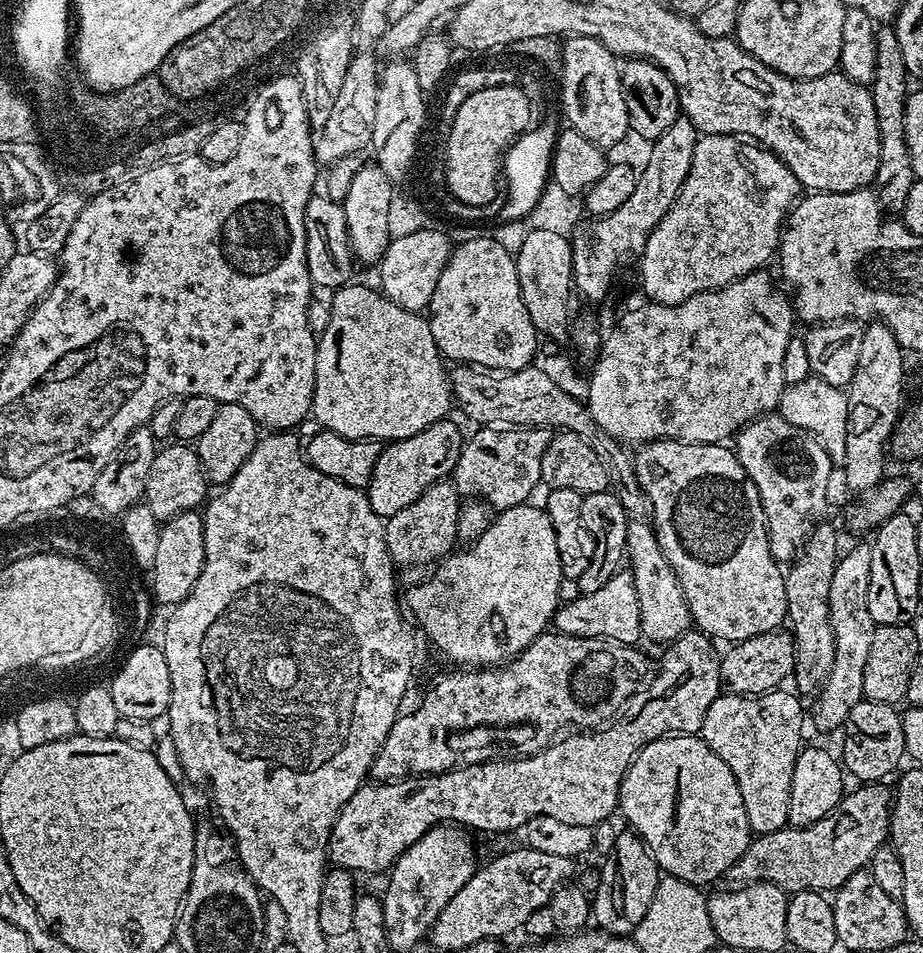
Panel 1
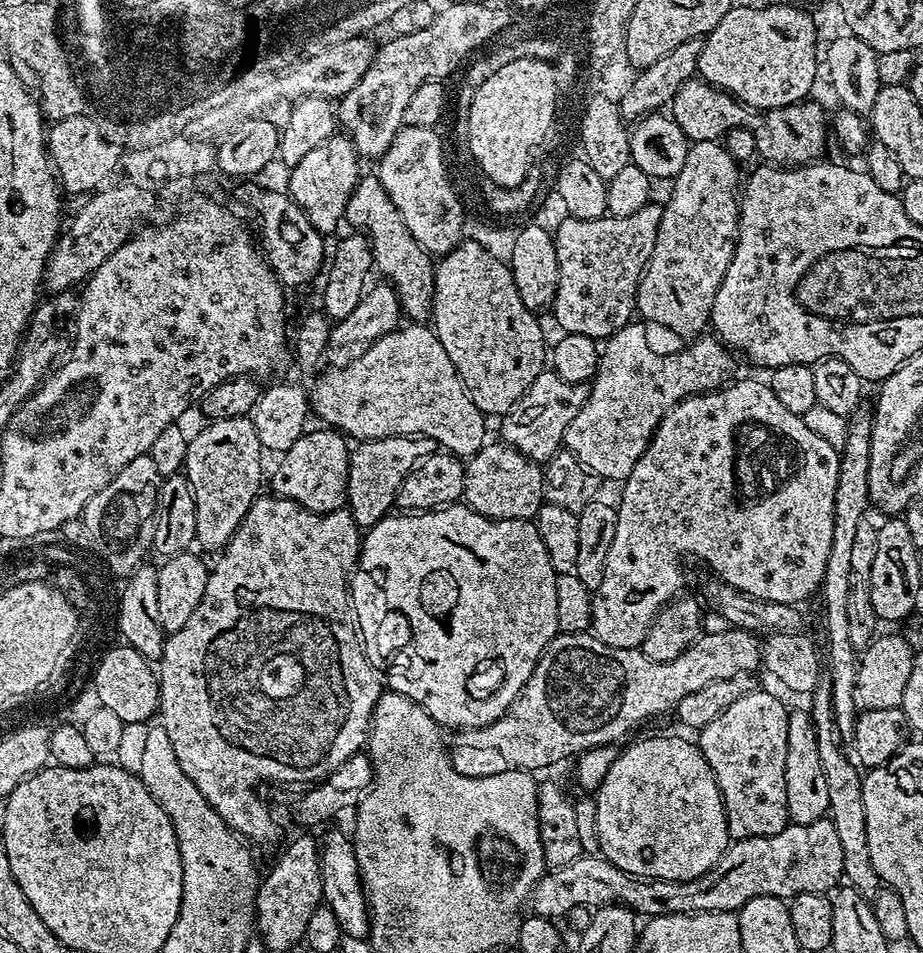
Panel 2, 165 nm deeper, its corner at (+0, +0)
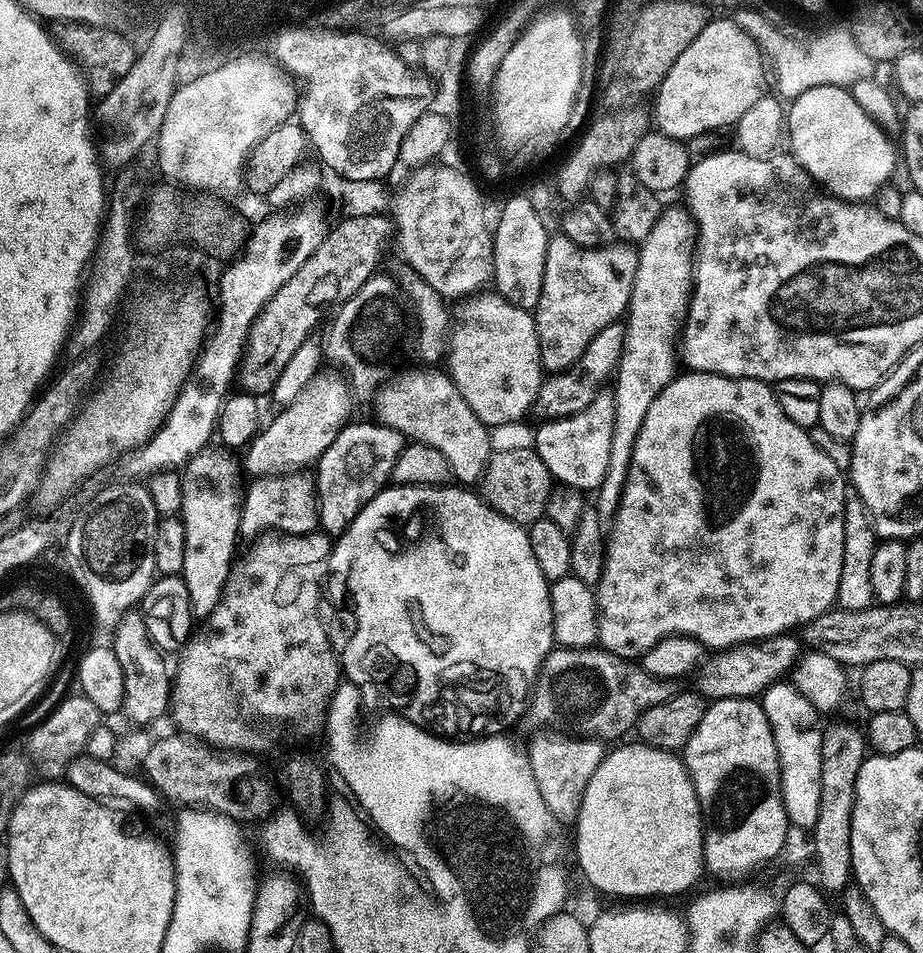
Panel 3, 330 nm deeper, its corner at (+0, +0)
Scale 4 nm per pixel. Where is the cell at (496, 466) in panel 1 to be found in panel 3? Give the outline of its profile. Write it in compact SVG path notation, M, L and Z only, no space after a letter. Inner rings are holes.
M617 322L606 330L602 330L602 334L595 336L590 346L586 346L586 350L574 365L575 370L565 370L549 375L540 385L538 398L532 404L531 415L537 416L537 421L549 422L586 410L586 406L590 406L596 393L607 385L604 384L607 380L609 383L610 377L615 373L624 349L624 329L625 325ZM577 370L580 372L576 372Z

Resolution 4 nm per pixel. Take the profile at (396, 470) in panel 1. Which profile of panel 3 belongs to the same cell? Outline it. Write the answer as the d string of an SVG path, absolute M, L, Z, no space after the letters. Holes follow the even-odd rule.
M379 422L356 423L344 426L318 459L318 511L323 531L328 534L345 532L352 519L385 488L406 447L406 438L398 430L385 428Z

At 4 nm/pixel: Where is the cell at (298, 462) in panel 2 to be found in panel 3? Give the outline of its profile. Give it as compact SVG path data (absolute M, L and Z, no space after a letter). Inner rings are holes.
M289 470L275 475L261 475L253 479L253 484L247 485L246 493L242 498L242 507L240 509L240 535L244 538L255 537L263 530L279 529L281 533L291 534L293 536L302 536L305 532L317 531L320 524L320 513L318 511L318 484L311 476L308 477L307 471Z

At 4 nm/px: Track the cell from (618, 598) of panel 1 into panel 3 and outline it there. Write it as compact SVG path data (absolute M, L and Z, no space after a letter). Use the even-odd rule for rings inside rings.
M691 370L677 375L658 394L658 398L654 398L654 402L650 402L650 410L646 410L646 418L642 422L642 430L638 430L638 438L634 442L634 450L632 451L632 461L628 467L628 477L624 483L624 492L620 495L620 505L616 507L616 514L611 521L612 532L607 537L607 556L604 558L604 573L600 578L600 583L596 585L594 591L596 594L596 608L600 611L598 618L598 630L600 631L599 647L614 655L627 658L643 658L656 643L662 638L673 634L681 634L695 637L708 650L721 650L730 648L736 644L744 644L748 641L766 640L780 633L789 633L792 627L803 626L810 623L814 618L818 618L823 612L829 611L837 603L836 595L838 594L838 578L842 578L842 542L844 541L844 501L846 499L846 476L838 466L834 466L834 462L827 457L827 454L815 445L811 440L809 429L802 426L794 426L794 422L790 422L790 418L786 418L786 414L782 414L782 406L778 406L778 398L771 383L762 380L751 380L745 376L731 377L719 376L713 372L694 372Z

